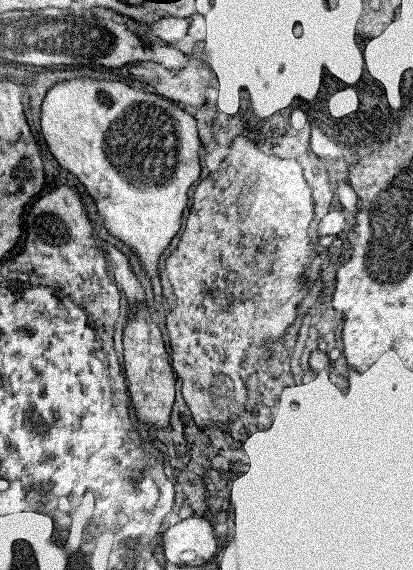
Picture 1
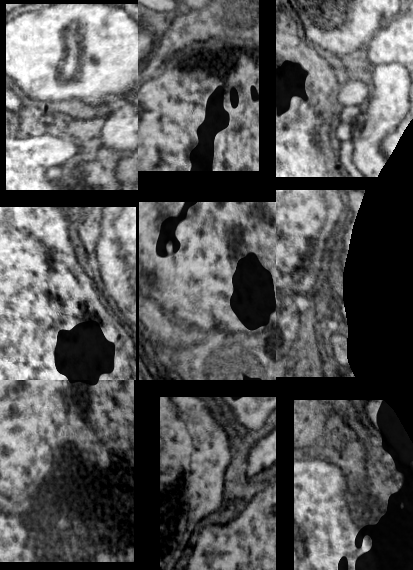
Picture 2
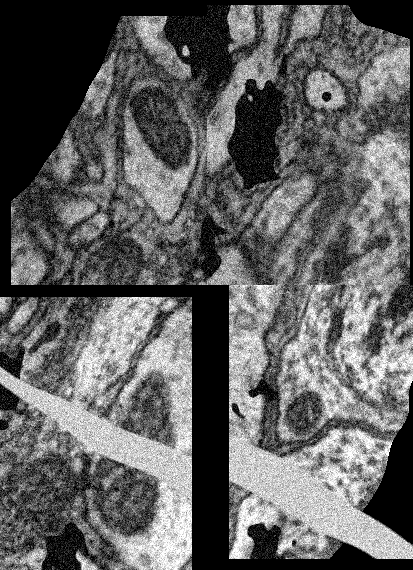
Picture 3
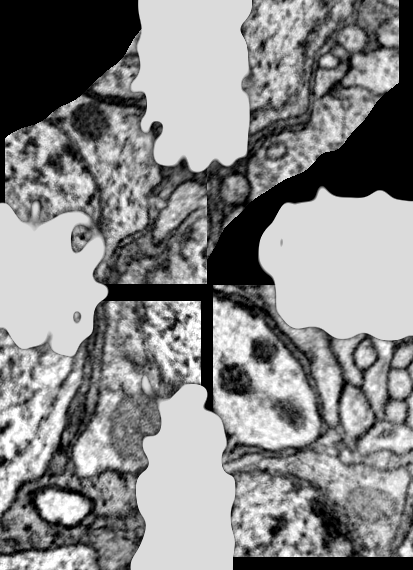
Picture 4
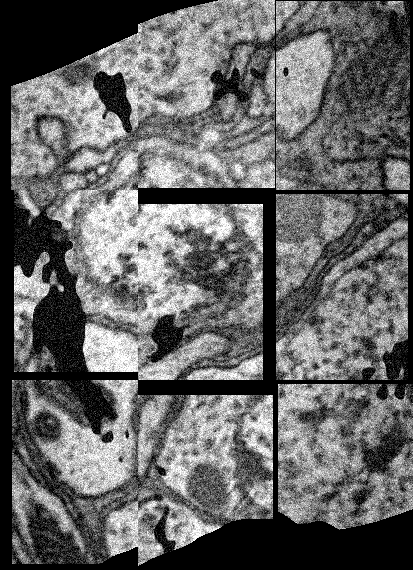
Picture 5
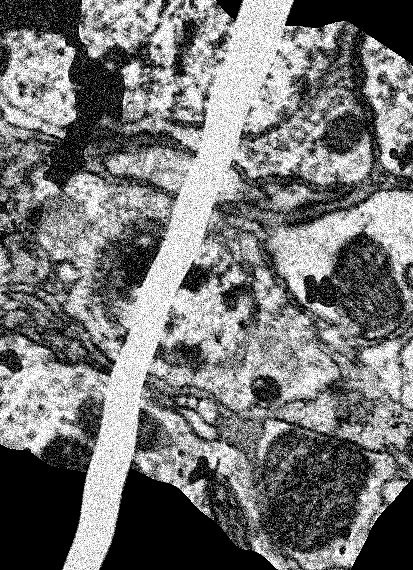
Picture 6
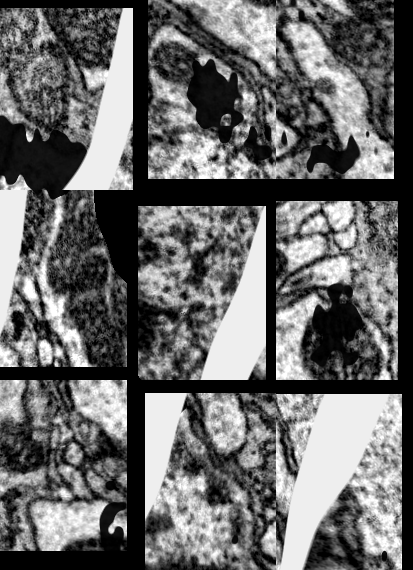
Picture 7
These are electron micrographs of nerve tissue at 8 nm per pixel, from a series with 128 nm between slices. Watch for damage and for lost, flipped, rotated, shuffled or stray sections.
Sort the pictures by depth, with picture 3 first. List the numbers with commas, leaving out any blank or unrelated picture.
3, 7, 1, 6, 5, 4, 2

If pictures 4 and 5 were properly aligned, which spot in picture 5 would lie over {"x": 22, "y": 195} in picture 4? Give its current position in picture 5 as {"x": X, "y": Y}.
{"x": 336, "y": 452}

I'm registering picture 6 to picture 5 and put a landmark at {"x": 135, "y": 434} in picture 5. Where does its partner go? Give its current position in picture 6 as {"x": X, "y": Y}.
{"x": 369, "y": 208}

